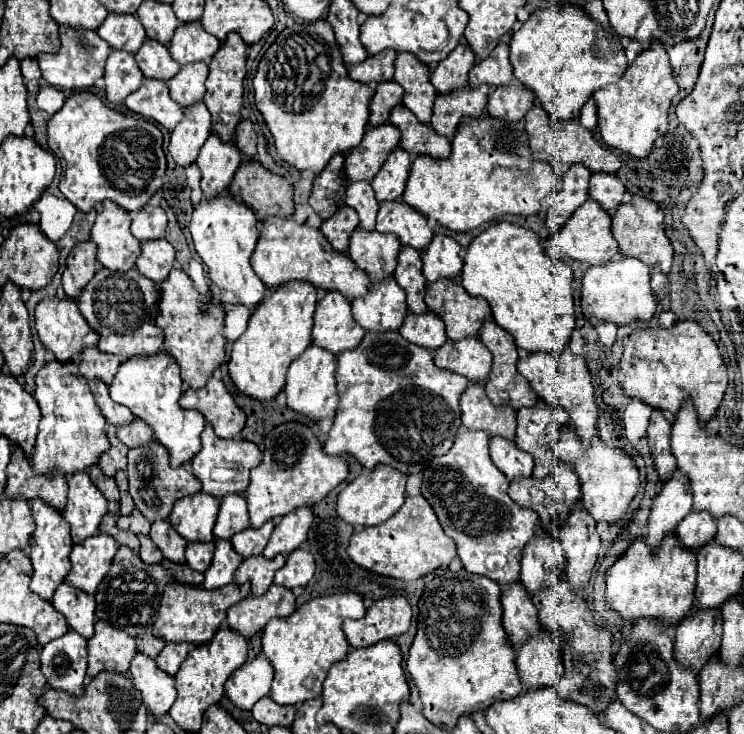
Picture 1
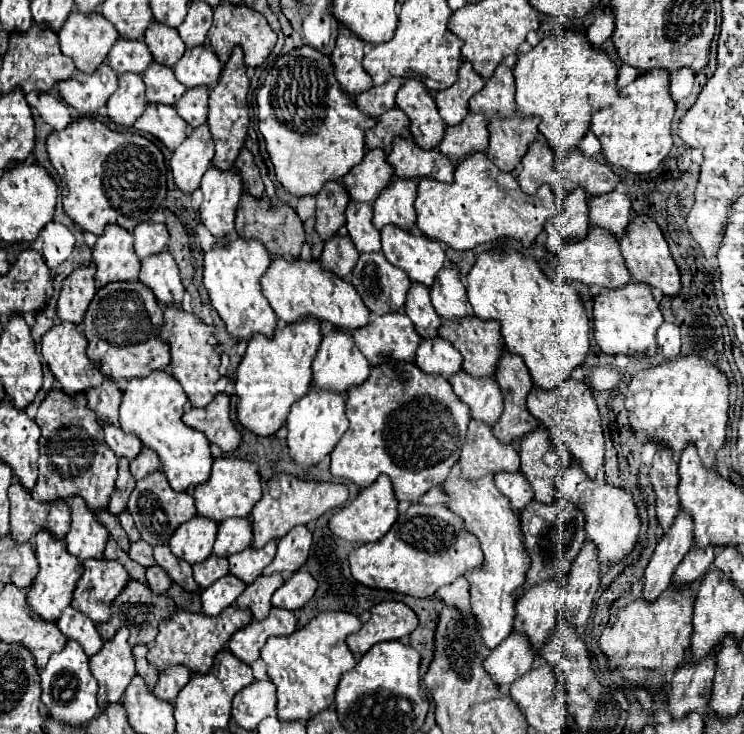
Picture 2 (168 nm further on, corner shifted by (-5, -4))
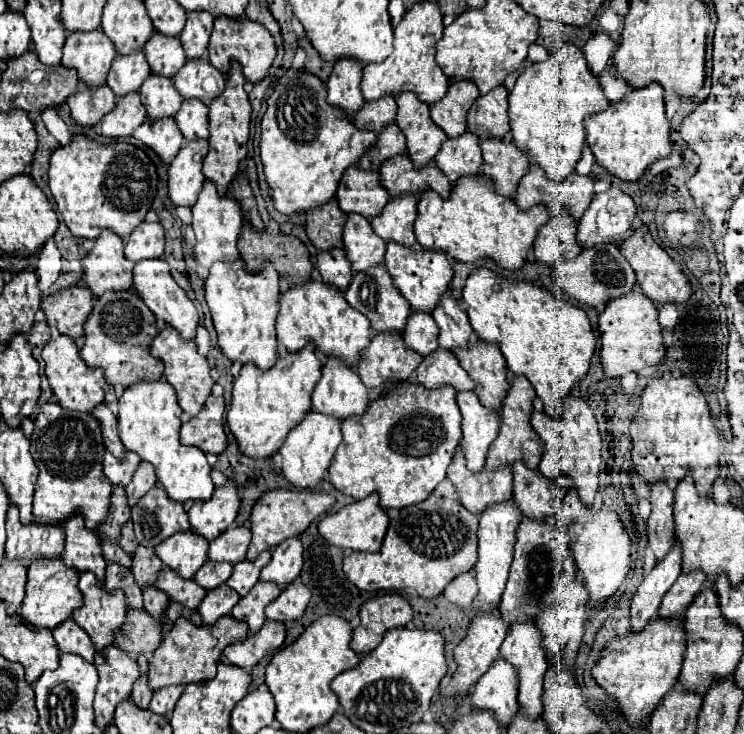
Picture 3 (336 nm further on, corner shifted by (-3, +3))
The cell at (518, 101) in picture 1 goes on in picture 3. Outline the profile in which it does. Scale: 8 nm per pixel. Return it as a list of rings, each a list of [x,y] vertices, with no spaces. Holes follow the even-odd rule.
[[[500,137],[482,139],[480,147],[484,157],[484,173],[496,181],[496,189],[500,189],[502,195],[512,197],[518,181],[530,165],[526,151],[516,147],[514,141],[504,141]]]

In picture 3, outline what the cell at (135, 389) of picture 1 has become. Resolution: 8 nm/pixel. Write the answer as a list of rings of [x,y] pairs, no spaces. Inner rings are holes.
[[[138,381],[130,385],[118,401],[118,433],[126,449],[136,451],[142,461],[148,461],[156,469],[158,481],[164,485],[166,493],[174,501],[188,499],[210,499],[214,483],[210,477],[212,467],[206,455],[198,447],[186,447],[180,443],[180,421],[182,409],[176,399],[176,391],[168,381]]]

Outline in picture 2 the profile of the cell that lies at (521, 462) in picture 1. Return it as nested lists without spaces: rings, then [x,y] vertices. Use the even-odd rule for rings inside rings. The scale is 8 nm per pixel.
[[[510,472],[496,474],[494,476],[494,484],[500,490],[500,494],[510,500],[510,508],[518,516],[532,502],[530,484],[528,484],[528,480],[520,472],[514,472],[514,474],[510,474]]]

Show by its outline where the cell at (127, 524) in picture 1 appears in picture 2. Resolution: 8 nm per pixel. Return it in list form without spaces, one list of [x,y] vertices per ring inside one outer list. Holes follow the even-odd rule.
[[[134,542],[132,546],[130,546],[130,558],[134,560],[134,562],[138,562],[138,564],[142,564],[144,568],[150,568],[150,566],[154,566],[154,558],[152,558],[152,546],[150,544],[146,544],[146,542]]]

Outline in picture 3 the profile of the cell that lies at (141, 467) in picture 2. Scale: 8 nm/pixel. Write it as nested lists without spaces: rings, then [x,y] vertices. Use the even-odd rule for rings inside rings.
[[[142,461],[142,463],[138,465],[138,469],[136,469],[136,473],[134,473],[132,481],[130,481],[130,483],[128,483],[128,487],[126,487],[130,507],[132,507],[132,505],[136,503],[136,499],[138,499],[140,495],[144,495],[144,493],[154,485],[154,483],[156,483],[156,473],[154,473],[152,463]]]

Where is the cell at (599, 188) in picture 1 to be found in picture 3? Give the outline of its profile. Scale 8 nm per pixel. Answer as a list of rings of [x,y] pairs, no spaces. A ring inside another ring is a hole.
[[[616,187],[600,191],[578,221],[578,241],[582,247],[598,243],[620,245],[630,235],[634,217],[636,205],[630,195]]]

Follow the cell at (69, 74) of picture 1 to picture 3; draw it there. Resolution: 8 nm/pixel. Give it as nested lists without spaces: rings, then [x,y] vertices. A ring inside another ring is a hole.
[[[80,83],[78,91],[70,95],[66,103],[70,105],[70,115],[76,123],[96,125],[108,111],[112,111],[112,107],[116,105],[116,95],[106,83],[96,87],[94,91],[92,87]]]

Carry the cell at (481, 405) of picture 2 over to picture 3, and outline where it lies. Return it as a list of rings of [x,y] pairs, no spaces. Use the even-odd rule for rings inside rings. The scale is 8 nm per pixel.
[[[458,391],[456,403],[462,413],[462,441],[470,471],[482,471],[488,445],[496,439],[500,427],[500,413],[484,407],[474,391]]]

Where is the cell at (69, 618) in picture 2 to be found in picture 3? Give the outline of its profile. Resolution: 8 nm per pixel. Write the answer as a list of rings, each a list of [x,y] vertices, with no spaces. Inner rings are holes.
[[[68,617],[64,623],[60,623],[60,627],[56,627],[52,633],[54,633],[54,639],[56,639],[60,651],[78,653],[80,657],[84,657],[86,661],[92,663],[94,653],[96,653],[94,643],[88,639],[88,633],[82,631],[82,627],[78,623],[74,623],[72,617]]]

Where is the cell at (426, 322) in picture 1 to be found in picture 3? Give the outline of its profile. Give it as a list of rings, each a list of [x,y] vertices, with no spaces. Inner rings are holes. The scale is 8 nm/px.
[[[442,347],[424,357],[420,367],[416,369],[416,381],[428,389],[440,385],[452,385],[456,391],[474,389],[474,383],[472,379],[468,379],[468,373],[460,367],[458,357]]]

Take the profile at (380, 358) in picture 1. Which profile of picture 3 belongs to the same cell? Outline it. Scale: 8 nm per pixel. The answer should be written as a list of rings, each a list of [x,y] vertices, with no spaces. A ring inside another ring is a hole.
[[[408,381],[404,383],[408,387],[394,387],[392,391],[386,391],[378,395],[374,401],[370,401],[368,409],[362,415],[352,415],[350,419],[344,419],[342,423],[342,443],[338,445],[332,465],[328,469],[332,485],[354,497],[364,499],[372,491],[380,493],[380,505],[384,509],[396,507],[408,507],[424,501],[434,487],[446,479],[446,469],[452,461],[454,449],[458,447],[462,439],[462,427],[460,427],[460,409],[456,405],[456,389],[444,385],[436,389],[422,387],[420,383]]]

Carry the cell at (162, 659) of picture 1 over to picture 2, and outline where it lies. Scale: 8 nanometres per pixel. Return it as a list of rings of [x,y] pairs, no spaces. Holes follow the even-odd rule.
[[[172,666],[170,670],[160,674],[154,694],[164,702],[172,702],[178,696],[178,692],[188,684],[188,680],[190,680],[190,672],[186,670],[186,666]]]

